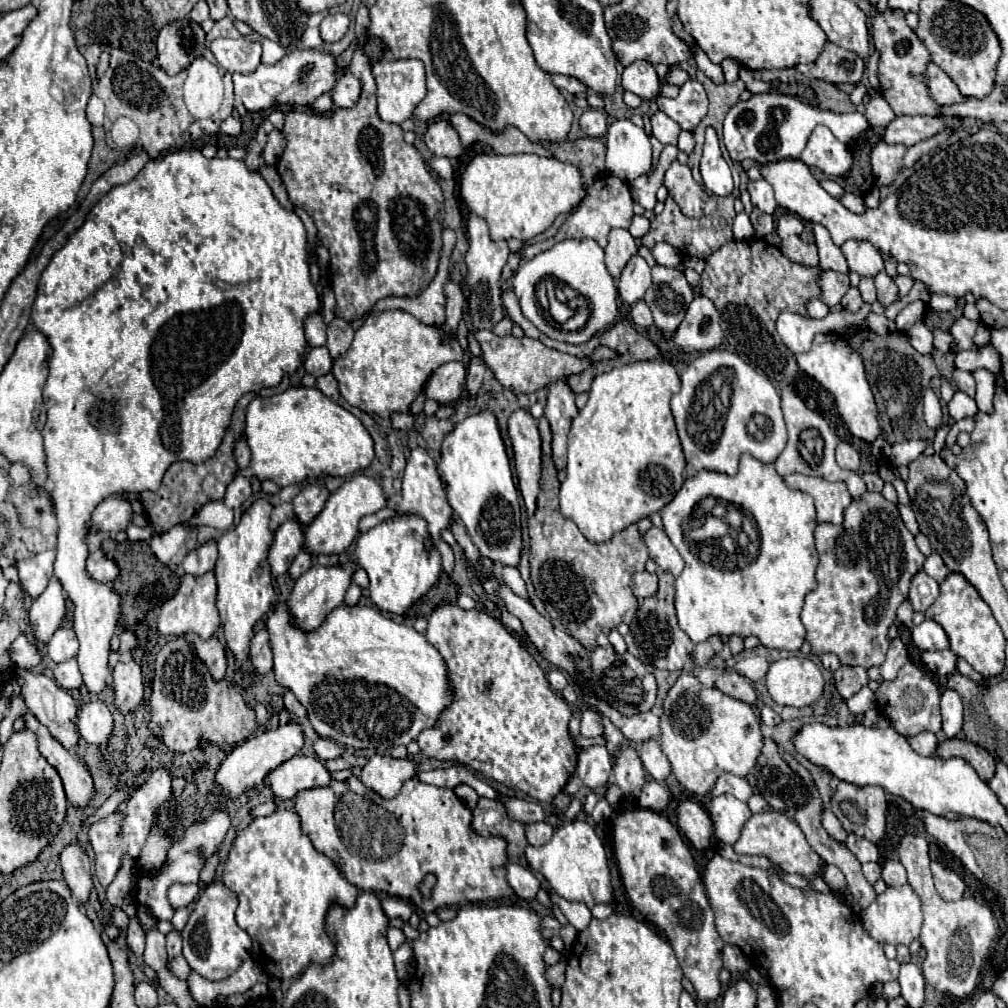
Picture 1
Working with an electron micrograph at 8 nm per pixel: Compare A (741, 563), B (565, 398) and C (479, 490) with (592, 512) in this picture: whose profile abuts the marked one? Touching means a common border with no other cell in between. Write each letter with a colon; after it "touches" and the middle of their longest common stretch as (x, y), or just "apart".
A: touches (673, 496)
B: touches (569, 430)
C: apart

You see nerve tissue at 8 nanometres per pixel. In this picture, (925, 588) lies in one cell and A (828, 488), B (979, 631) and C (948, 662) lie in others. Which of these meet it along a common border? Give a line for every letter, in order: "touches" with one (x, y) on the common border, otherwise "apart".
A: apart
B: touches (936, 597)
C: apart

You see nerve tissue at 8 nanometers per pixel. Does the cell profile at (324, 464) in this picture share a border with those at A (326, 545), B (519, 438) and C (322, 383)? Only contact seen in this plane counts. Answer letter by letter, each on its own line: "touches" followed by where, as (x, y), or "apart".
A: touches (354, 473)
B: apart
C: touches (325, 394)

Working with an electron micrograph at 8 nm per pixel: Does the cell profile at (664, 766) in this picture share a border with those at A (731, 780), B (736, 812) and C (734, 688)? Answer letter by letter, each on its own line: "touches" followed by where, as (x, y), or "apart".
A: apart
B: apart
C: apart

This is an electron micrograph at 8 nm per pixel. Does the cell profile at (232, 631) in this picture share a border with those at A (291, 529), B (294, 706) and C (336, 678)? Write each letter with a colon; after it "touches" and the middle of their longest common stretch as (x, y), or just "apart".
A: touches (268, 555)
B: apart
C: touches (269, 610)

